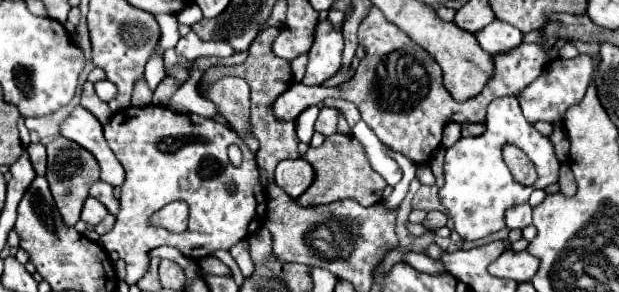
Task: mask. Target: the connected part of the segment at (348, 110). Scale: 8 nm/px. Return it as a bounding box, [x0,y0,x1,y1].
[328,99,360,127]

